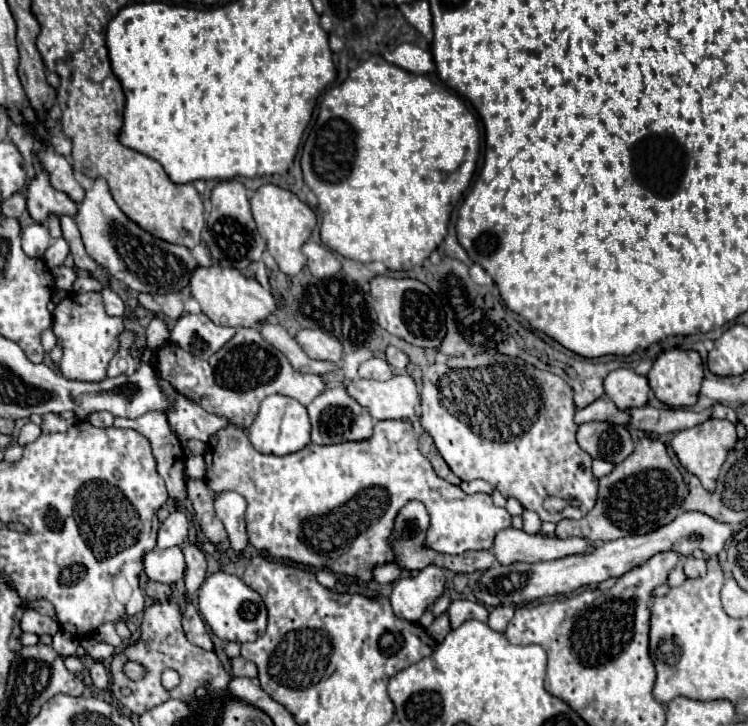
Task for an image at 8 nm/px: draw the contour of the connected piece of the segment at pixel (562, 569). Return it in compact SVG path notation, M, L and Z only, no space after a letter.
M681 512L673 522L649 532L623 536L617 540L607 540L601 546L595 546L585 554L571 554L565 558L537 562L537 564L511 564L511 566L495 566L489 568L481 580L475 584L473 594L481 604L499 606L499 604L527 604L531 600L539 600L553 594L569 594L581 586L593 586L607 578L619 578L625 572L643 566L651 556L659 552L677 552L679 556L691 556L695 548L703 550L707 556L719 554L731 536L731 526L709 518L703 512Z

